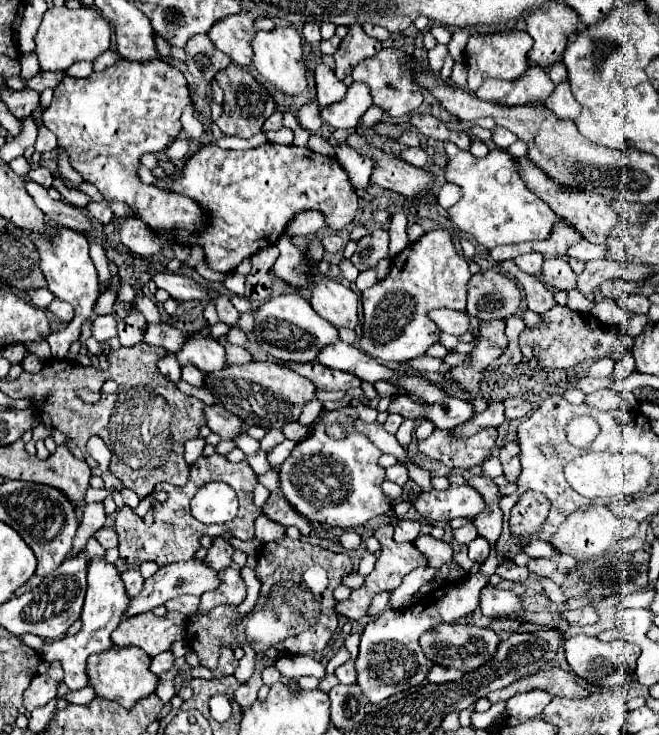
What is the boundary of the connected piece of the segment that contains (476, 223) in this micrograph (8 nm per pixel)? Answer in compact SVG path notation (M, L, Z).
M445 144L445 154L445 180L461 188L461 200L447 212L451 222L461 232L473 236L487 250L499 244L519 244L549 238L551 228L559 222L559 218L547 202L527 188L525 180L517 172L517 160L511 154L505 150L491 150L483 158L473 158L455 144Z

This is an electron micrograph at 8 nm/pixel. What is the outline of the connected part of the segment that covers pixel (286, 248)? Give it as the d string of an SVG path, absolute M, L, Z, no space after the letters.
M283 234L277 240L277 248L281 250L281 254L273 266L273 272L287 284L307 286L311 282L311 276L307 274L309 262L303 258L303 250L293 246L291 236L287 236L287 234Z

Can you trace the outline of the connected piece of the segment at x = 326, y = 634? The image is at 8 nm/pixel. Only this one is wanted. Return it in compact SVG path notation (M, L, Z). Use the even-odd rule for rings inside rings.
M287 536L277 542L269 542L261 548L257 559L257 578L261 582L261 594L253 612L239 622L233 620L233 614L237 610L233 606L217 606L207 614L193 614L187 622L185 640L189 648L197 652L201 666L209 670L217 666L221 646L237 648L237 644L249 644L257 652L277 648L289 654L321 652L337 628L333 590L351 572L353 564L345 554L335 554L319 546L305 544L301 540L291 540ZM313 564L329 572L329 588L323 594L313 594L303 582L303 572Z

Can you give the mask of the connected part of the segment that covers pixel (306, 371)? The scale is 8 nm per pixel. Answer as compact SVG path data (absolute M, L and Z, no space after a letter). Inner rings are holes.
M307 362L307 364L285 364L287 368L299 372L307 380L315 384L317 390L349 390L349 388L359 388L361 380L357 376L351 376L349 372L339 372L325 368L319 362Z

